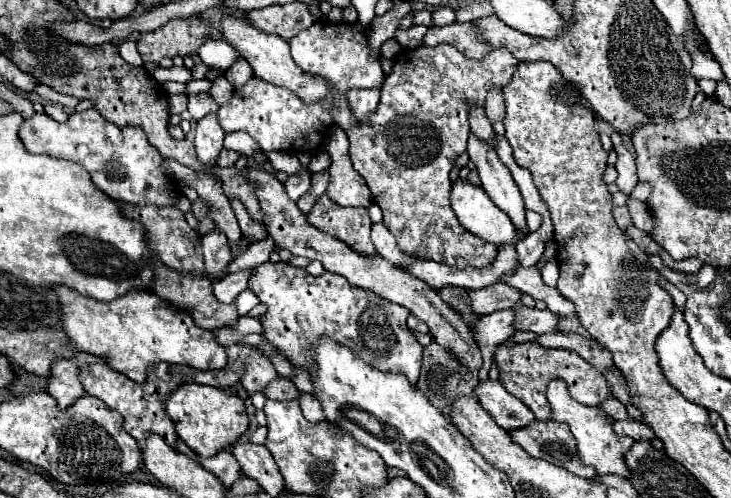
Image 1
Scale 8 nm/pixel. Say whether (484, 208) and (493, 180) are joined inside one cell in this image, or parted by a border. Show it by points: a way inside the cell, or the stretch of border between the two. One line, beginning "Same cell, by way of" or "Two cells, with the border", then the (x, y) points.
Two cells, with the border (481, 186), (488, 194), (488, 197), (510, 217), (517, 229)

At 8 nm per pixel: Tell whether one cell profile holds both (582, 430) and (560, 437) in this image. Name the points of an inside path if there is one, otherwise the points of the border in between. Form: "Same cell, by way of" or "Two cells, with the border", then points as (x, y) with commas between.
Two cells, with the border (553, 420), (568, 424), (572, 435), (576, 438), (580, 461), (587, 466), (593, 467), (597, 471), (597, 476)

